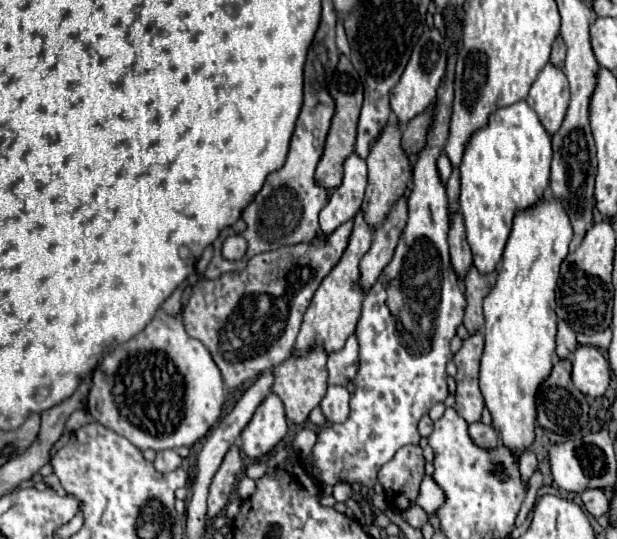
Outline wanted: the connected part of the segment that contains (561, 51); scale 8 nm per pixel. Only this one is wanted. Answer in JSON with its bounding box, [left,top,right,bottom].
[550,38,566,68]

